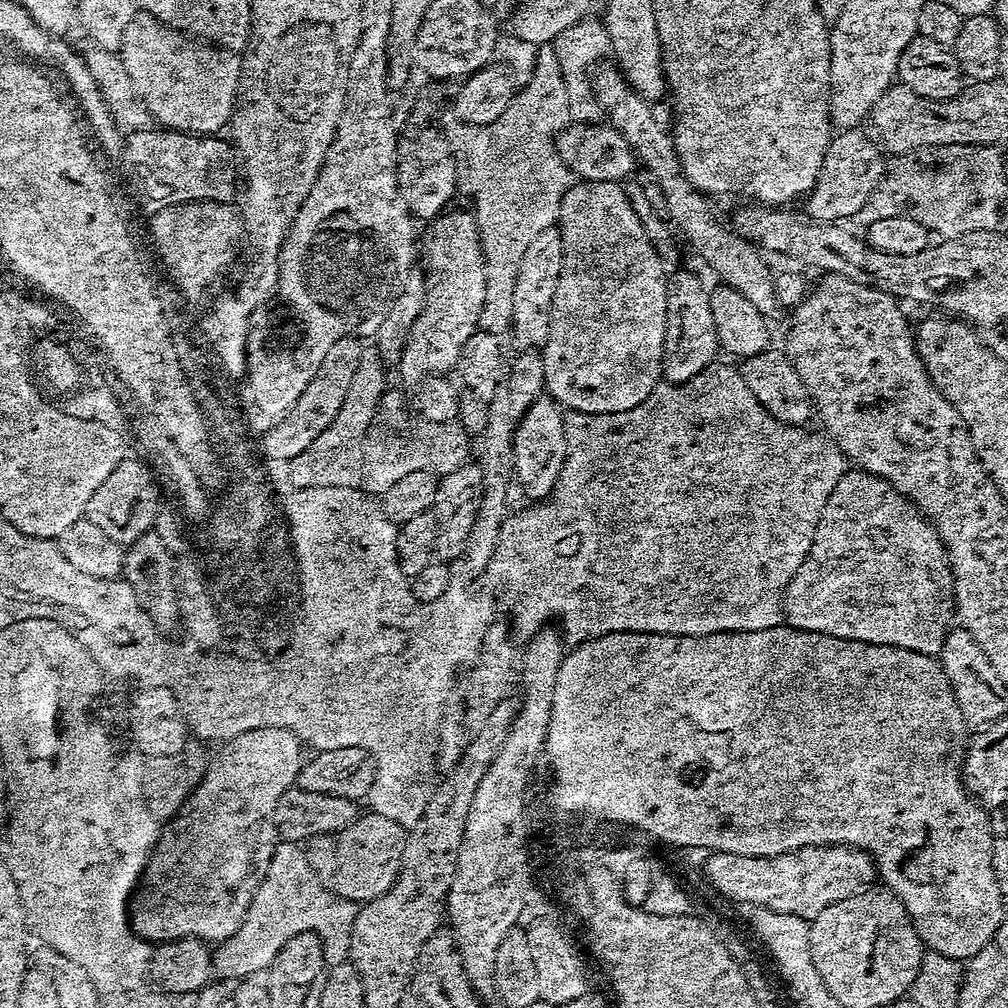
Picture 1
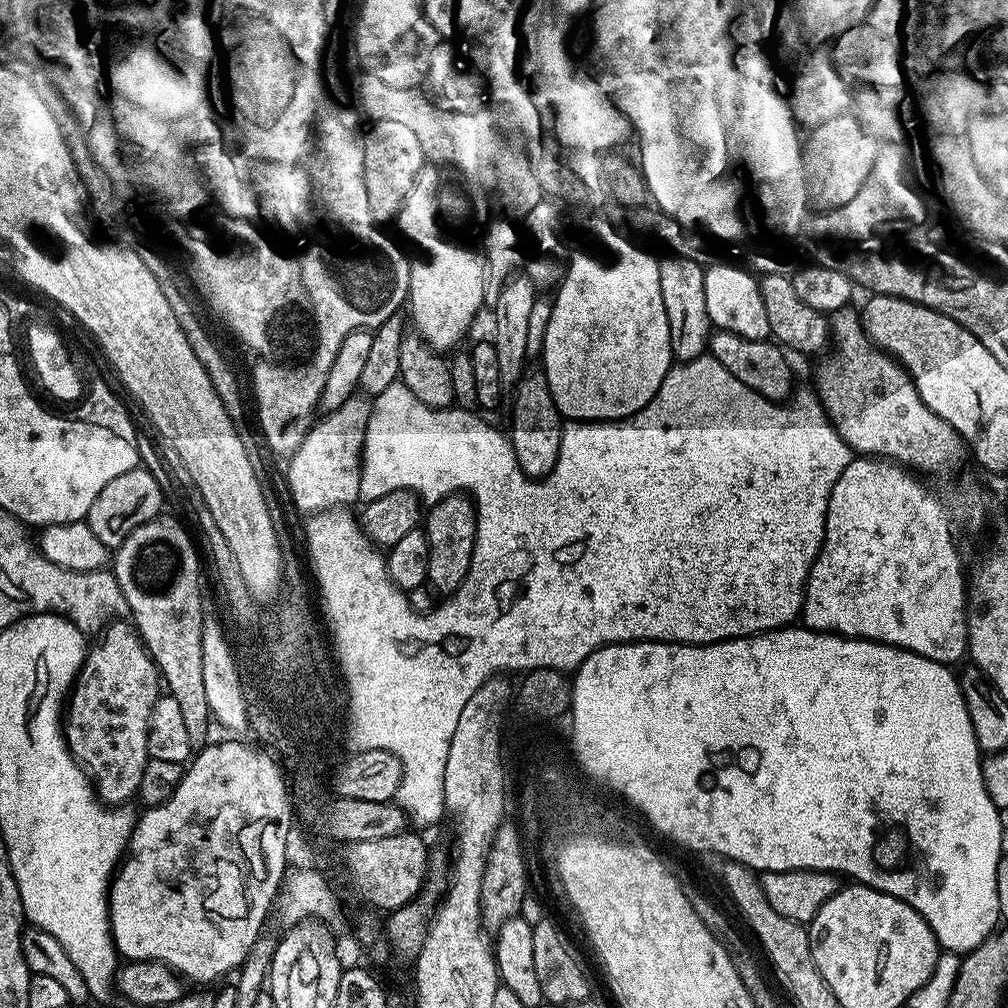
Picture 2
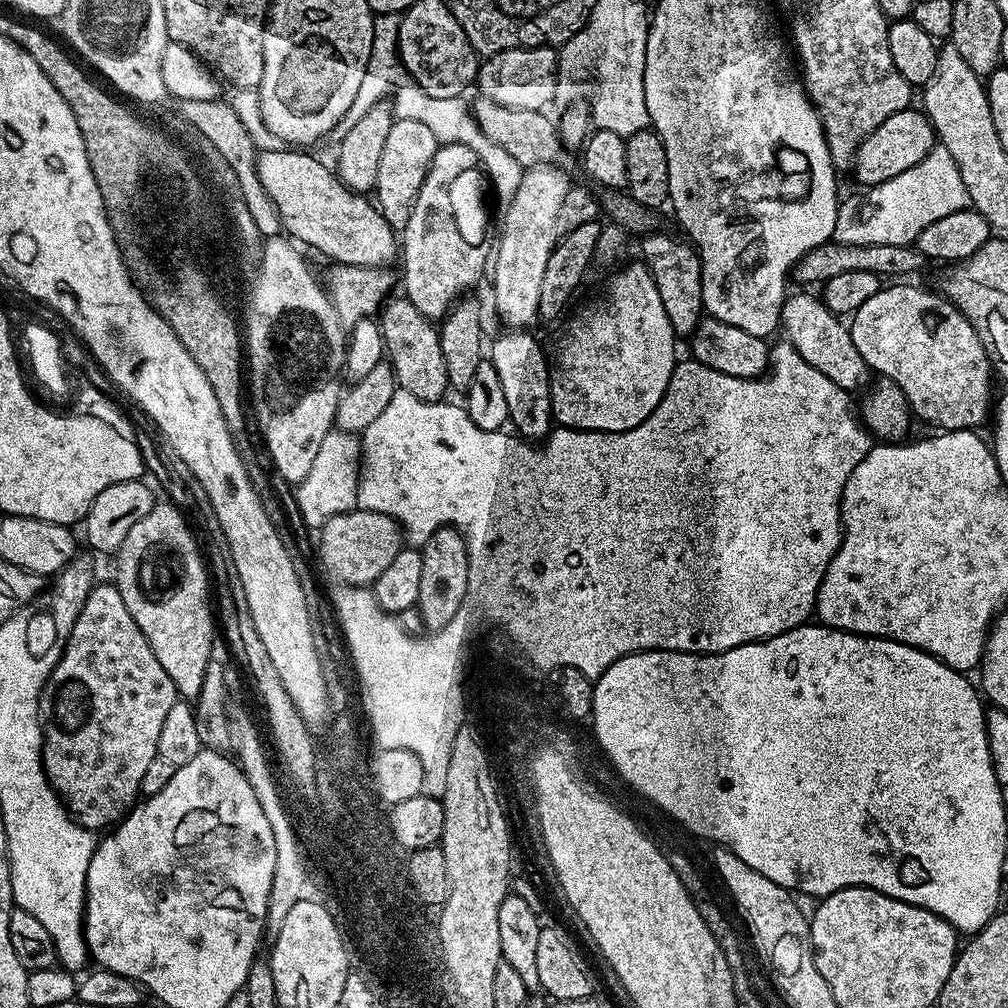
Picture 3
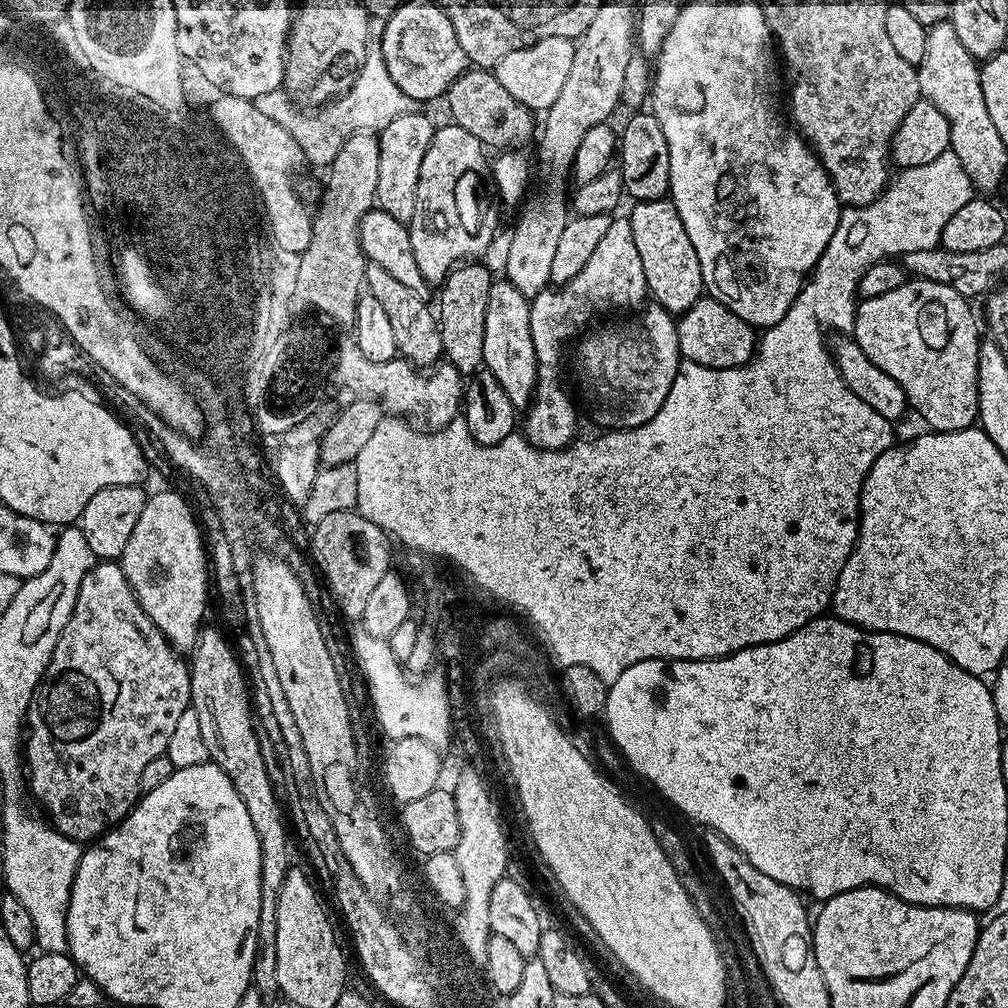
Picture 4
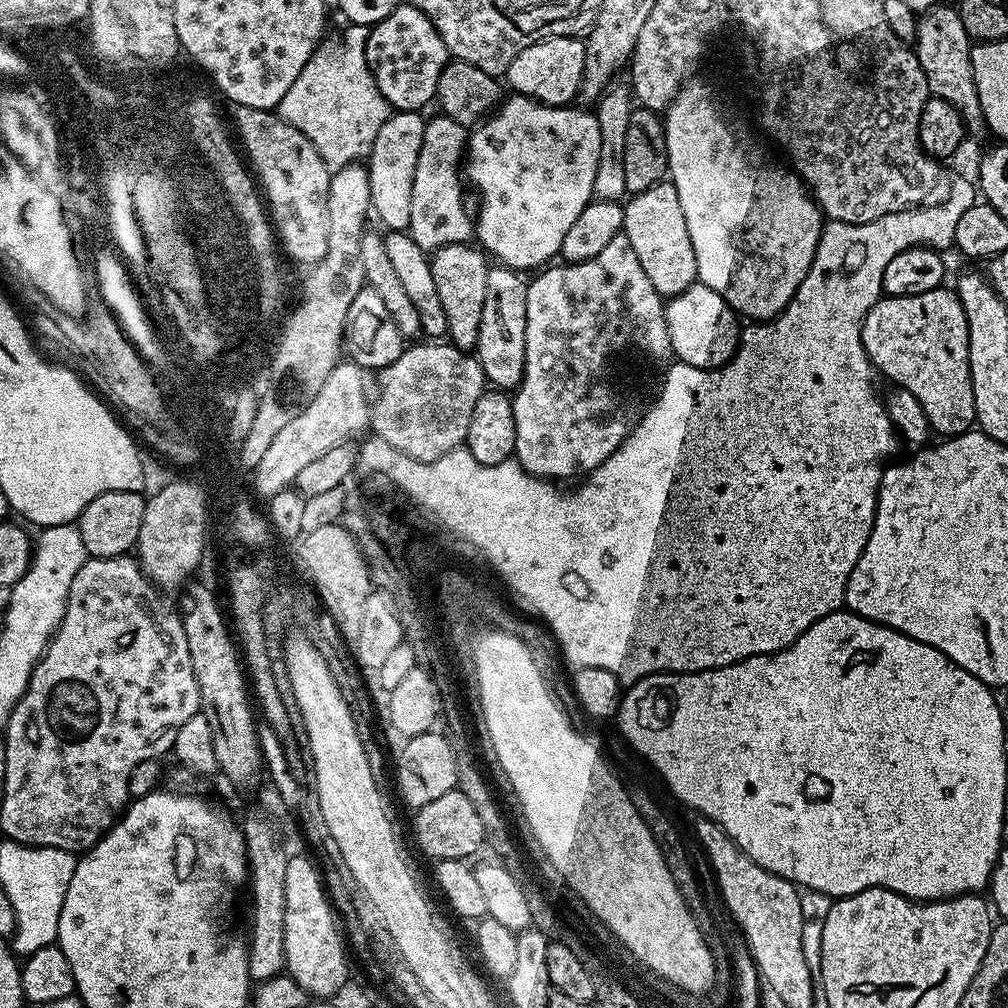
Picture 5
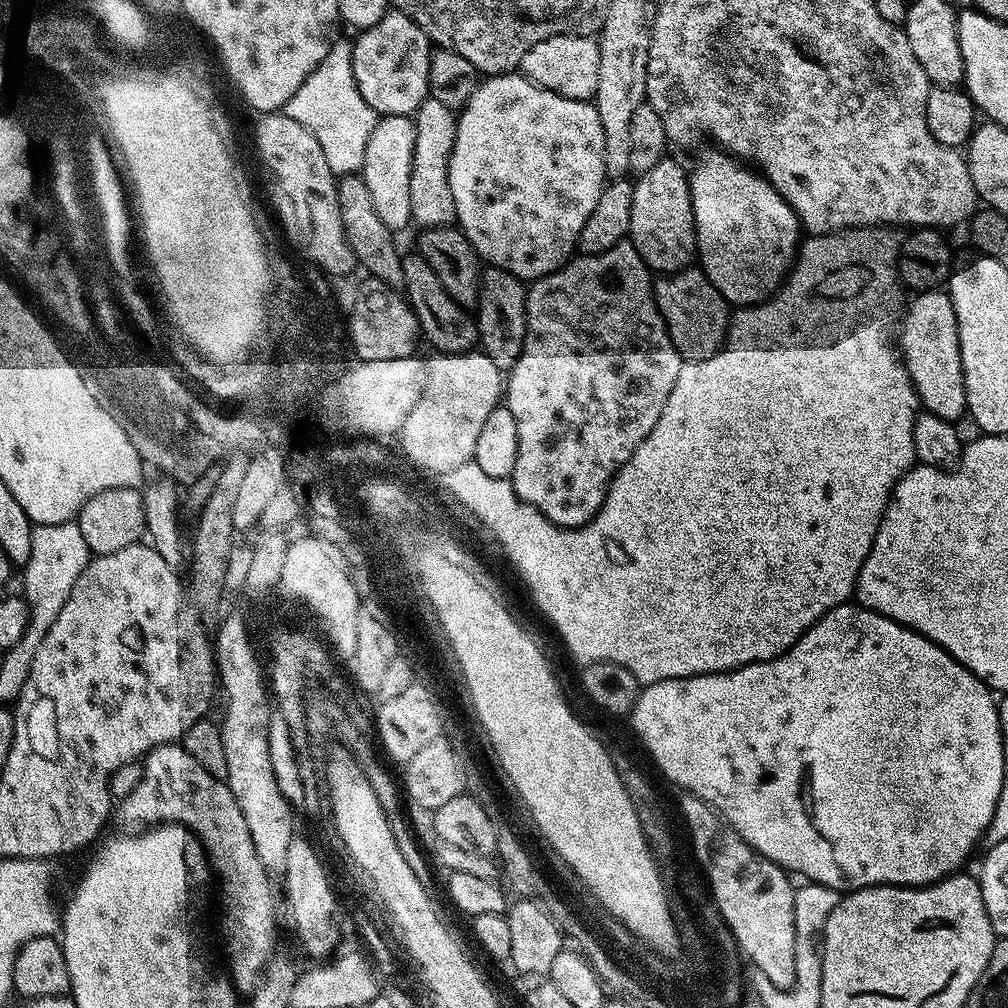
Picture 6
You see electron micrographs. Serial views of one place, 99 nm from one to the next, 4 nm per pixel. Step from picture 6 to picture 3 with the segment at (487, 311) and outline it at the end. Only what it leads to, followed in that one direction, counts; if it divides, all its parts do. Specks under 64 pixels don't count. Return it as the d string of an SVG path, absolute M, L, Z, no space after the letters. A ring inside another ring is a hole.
M504 330L501 333L501 336L493 342L492 348L490 344L490 359L494 370L498 370L498 378L502 381L502 391L506 393L506 406L508 407L508 418L511 427L523 439L533 442L543 441L554 424L552 419L552 377L546 348L544 352L543 346L531 336L531 331Z

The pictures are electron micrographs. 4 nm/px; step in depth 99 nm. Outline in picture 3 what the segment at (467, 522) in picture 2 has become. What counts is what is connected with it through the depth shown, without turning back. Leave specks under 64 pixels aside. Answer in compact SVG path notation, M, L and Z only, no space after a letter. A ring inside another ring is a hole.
M451 525L438 531L421 545L422 571L417 608L429 633L439 632L457 614L468 593L469 566L471 560L465 546L464 536Z

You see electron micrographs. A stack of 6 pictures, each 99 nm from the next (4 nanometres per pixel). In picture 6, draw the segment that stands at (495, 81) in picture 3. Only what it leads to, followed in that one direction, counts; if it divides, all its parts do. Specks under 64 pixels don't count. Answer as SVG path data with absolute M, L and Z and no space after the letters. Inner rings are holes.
M551 36L538 46L530 46L522 58L519 71L527 76L538 86L550 90L559 96L565 96L571 100L591 101L598 90L598 58L600 57L600 45L590 36Z

